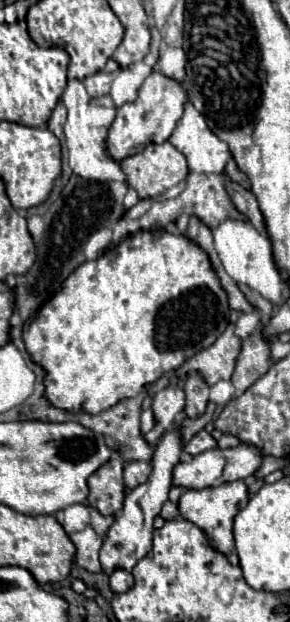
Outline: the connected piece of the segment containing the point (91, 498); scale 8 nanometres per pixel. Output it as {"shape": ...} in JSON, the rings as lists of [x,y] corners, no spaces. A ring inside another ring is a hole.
{"shape":[[[110,458],[88,478],[88,502],[100,514],[116,514],[124,504],[124,482],[122,482],[124,462],[120,458]]]}

